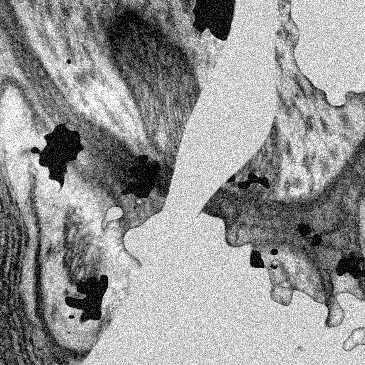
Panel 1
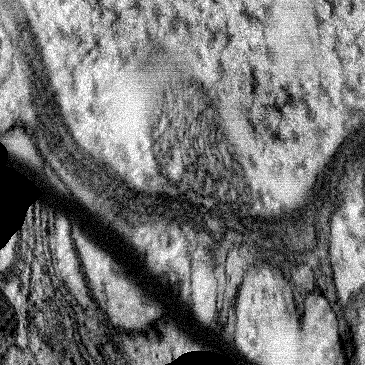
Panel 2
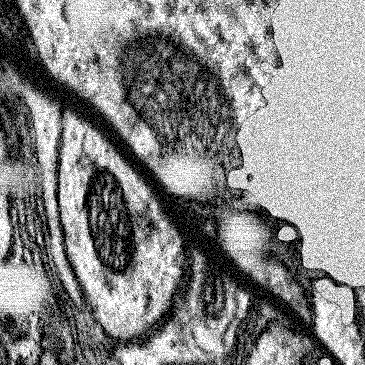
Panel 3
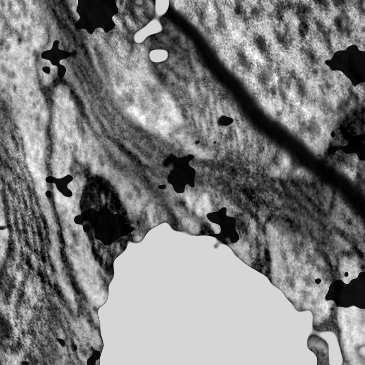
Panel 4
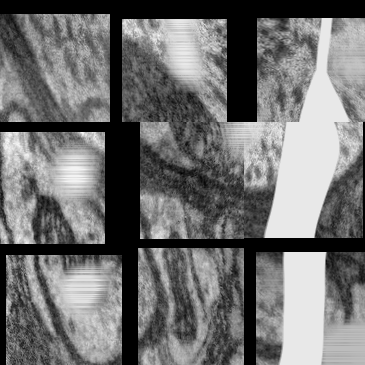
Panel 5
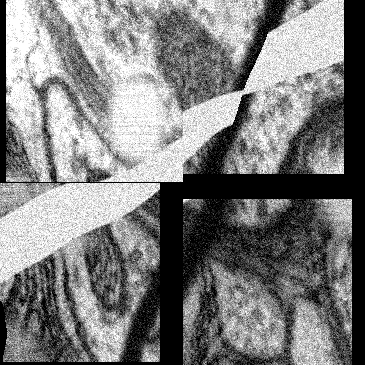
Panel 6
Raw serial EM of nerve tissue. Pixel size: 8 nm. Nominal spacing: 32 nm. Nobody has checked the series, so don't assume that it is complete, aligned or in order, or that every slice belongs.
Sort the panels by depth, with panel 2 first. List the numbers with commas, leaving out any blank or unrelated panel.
2, 1, 5, 6, 4, 3

